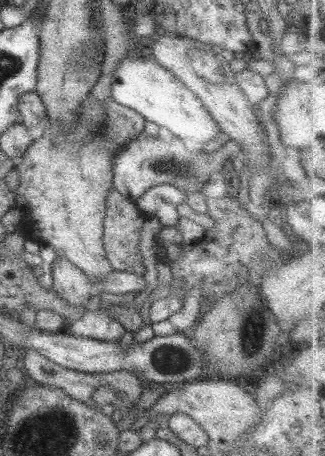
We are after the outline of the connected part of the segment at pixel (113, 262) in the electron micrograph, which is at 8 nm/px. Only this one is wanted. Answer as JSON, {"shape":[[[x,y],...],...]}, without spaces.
{"shape":[[[110,187],[108,197],[106,197],[106,207],[104,211],[104,219],[102,221],[103,233],[101,242],[105,252],[106,261],[110,263],[112,270],[126,271],[128,273],[135,273],[143,275],[145,268],[138,262],[138,237],[139,231],[147,217],[144,212],[141,212],[134,203],[122,199],[118,195],[118,191]]]}

